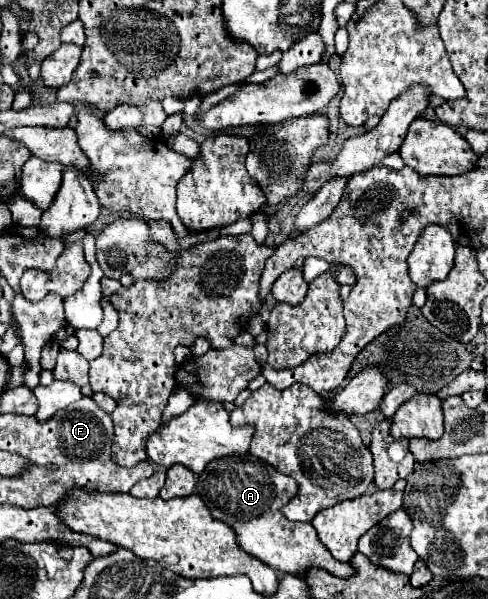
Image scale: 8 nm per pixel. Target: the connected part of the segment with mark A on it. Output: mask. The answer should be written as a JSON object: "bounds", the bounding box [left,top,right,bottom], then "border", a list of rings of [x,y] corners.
{"bounds":[196,453,352,577],"border":[[[234,453],[210,461],[206,469],[198,475],[196,491],[210,509],[214,519],[224,521],[236,533],[238,545],[270,565],[276,573],[296,573],[304,575],[304,569],[320,567],[334,577],[348,577],[352,569],[348,563],[336,561],[330,551],[320,543],[316,529],[310,523],[290,521],[284,517],[282,507],[296,497],[296,481],[280,473],[270,463],[254,457],[250,453]]]}

